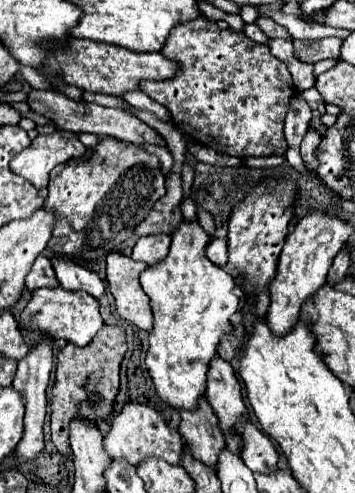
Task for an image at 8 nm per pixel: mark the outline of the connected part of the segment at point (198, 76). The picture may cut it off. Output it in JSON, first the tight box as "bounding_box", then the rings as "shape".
{"bounding_box":[139,16,297,158],"shape":[[[201,16],[193,22],[175,26],[169,38],[165,40],[165,46],[161,48],[161,54],[181,64],[181,70],[173,78],[161,82],[145,80],[139,82],[139,86],[151,100],[171,112],[173,124],[181,126],[181,130],[185,130],[185,134],[189,134],[193,142],[213,146],[217,152],[237,158],[271,156],[283,154],[287,150],[287,142],[283,136],[283,120],[289,110],[289,100],[297,90],[289,78],[287,66],[283,62],[277,62],[277,58],[269,54],[269,46],[253,42],[243,32],[231,28],[221,30],[215,20]]]}

